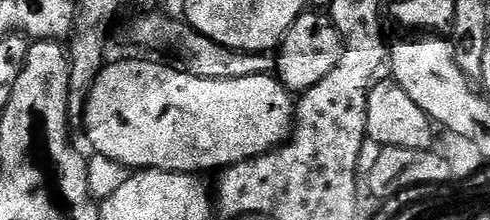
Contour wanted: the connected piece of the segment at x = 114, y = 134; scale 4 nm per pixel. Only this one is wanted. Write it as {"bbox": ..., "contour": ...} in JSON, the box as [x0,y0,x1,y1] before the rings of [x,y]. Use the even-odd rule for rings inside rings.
{"bbox":[82,58,294,175],"contour":[[[128,58],[125,62],[109,61],[96,77],[92,91],[88,93],[88,102],[84,106],[82,125],[92,141],[92,150],[97,154],[109,157],[118,164],[137,170],[169,170],[179,174],[203,175],[203,170],[219,172],[225,166],[233,166],[242,160],[257,158],[267,150],[274,150],[291,135],[294,129],[294,98],[290,91],[280,83],[280,79],[272,74],[259,74],[258,76],[242,76],[242,80],[202,80],[202,76],[190,76],[182,68],[175,65],[163,66],[160,62],[143,62],[140,58]]]}

